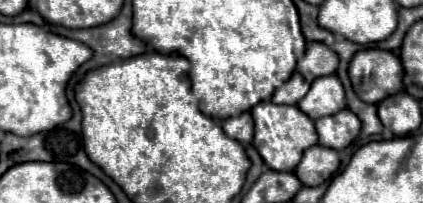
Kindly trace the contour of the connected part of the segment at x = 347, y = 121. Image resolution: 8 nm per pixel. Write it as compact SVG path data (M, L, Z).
M344 109L334 117L320 117L316 121L316 131L320 137L322 147L330 149L344 149L348 147L360 133L360 119L350 111Z

